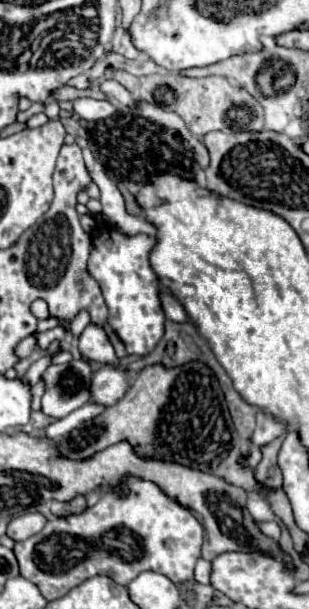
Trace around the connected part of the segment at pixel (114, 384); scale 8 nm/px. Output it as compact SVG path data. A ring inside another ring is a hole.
M111 364L103 366L99 372L93 374L91 380L93 400L105 406L121 400L121 396L125 396L125 392L129 390L129 376L131 372L127 368L113 368Z

